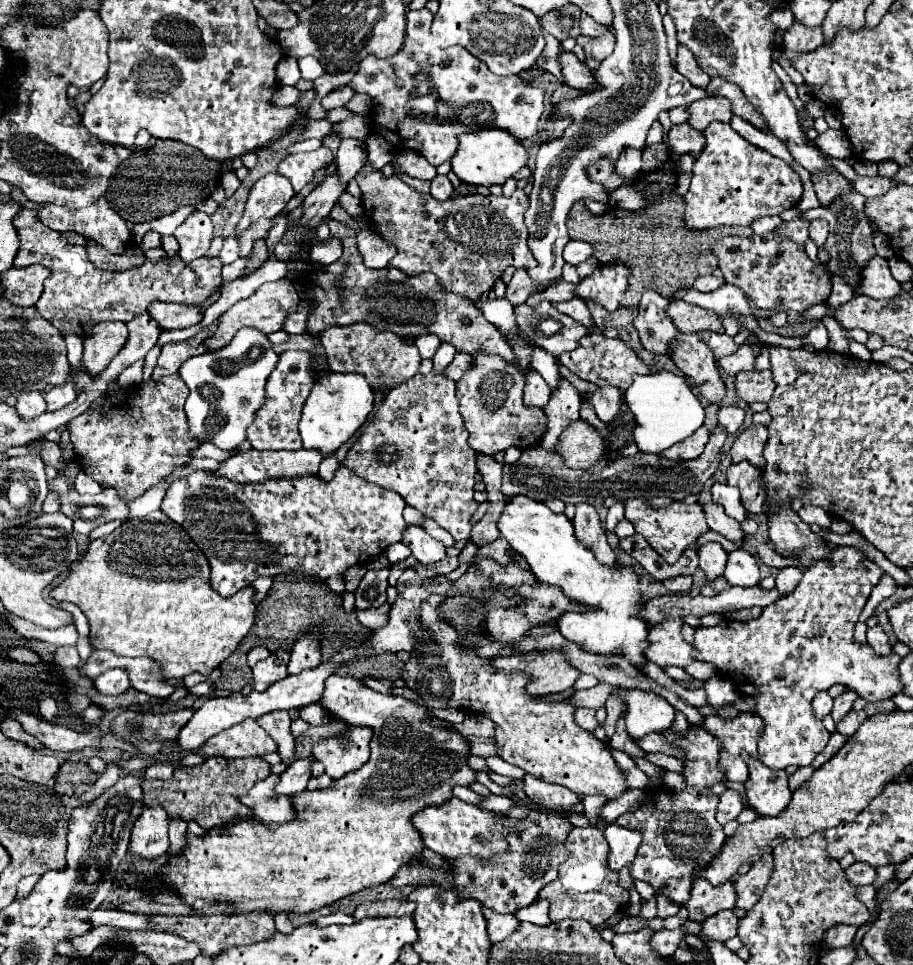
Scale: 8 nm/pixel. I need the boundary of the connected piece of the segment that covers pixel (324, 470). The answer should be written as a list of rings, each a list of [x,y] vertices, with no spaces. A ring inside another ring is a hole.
[[[330,455],[330,457],[324,457],[322,463],[320,463],[320,471],[318,471],[318,477],[324,479],[324,481],[330,481],[336,473],[336,469],[340,469],[342,463],[336,459],[336,455]]]

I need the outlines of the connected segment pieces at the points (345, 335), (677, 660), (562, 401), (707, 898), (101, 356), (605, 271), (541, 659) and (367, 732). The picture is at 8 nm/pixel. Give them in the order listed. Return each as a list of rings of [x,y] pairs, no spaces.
[[[356,323],[348,327],[328,327],[322,335],[322,345],[326,349],[328,365],[338,373],[362,373],[372,389],[378,389],[382,383],[386,387],[396,387],[418,373],[420,369],[420,353],[416,345],[404,343],[398,335],[390,331],[378,331],[366,323]]]
[[[666,619],[650,629],[648,635],[650,647],[644,651],[648,661],[668,667],[686,667],[694,663],[692,659],[692,645],[682,637],[682,621],[680,619]]]
[[[566,379],[560,383],[556,391],[552,391],[552,397],[544,407],[544,413],[548,417],[548,429],[540,441],[540,445],[546,451],[556,451],[556,443],[560,441],[562,431],[574,421],[578,421],[580,405],[582,405],[580,393]]]
[[[696,879],[692,885],[692,897],[684,905],[690,911],[690,919],[702,923],[704,919],[716,915],[722,909],[734,909],[736,905],[736,889],[732,881],[722,885],[706,883],[706,879]]]
[[[120,321],[100,323],[94,333],[84,341],[84,357],[82,363],[90,371],[90,375],[98,375],[106,369],[114,355],[120,353],[128,339],[128,327]]]
[[[616,261],[612,265],[598,265],[592,275],[584,277],[576,287],[576,297],[594,299],[608,311],[616,311],[620,307],[620,299],[628,289],[628,279],[632,271],[624,267],[624,263]]]
[[[526,653],[526,655],[510,655],[490,659],[492,667],[504,671],[524,671],[528,675],[526,691],[530,695],[546,695],[546,693],[562,693],[568,691],[578,679],[578,671],[558,653]]]
[[[346,727],[344,733],[318,743],[312,755],[324,763],[326,773],[332,779],[340,779],[346,773],[358,771],[370,757],[372,729],[368,727]]]

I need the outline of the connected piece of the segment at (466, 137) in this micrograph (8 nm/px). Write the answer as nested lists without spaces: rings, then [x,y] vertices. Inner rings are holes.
[[[482,129],[476,133],[462,133],[456,155],[452,157],[452,171],[470,185],[504,185],[504,181],[516,175],[528,165],[528,149],[512,133],[504,129]]]

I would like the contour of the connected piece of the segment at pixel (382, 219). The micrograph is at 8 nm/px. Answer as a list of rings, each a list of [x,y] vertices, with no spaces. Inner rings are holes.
[[[370,163],[356,173],[356,181],[362,189],[362,203],[372,227],[398,247],[398,261],[390,261],[390,265],[408,275],[430,271],[440,277],[440,285],[446,289],[466,299],[476,299],[494,287],[494,281],[508,265],[518,269],[536,265],[526,245],[524,213],[528,209],[528,195],[522,189],[512,197],[464,195],[440,203],[432,195],[408,187],[396,175],[384,177]]]

